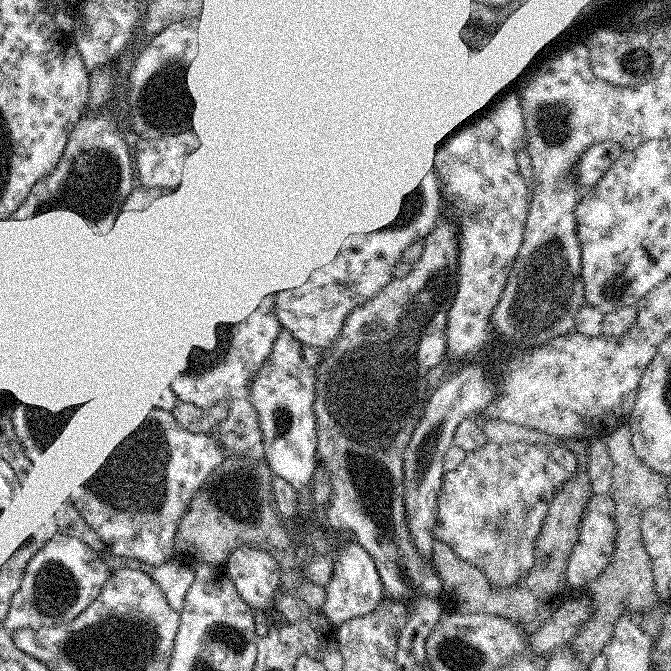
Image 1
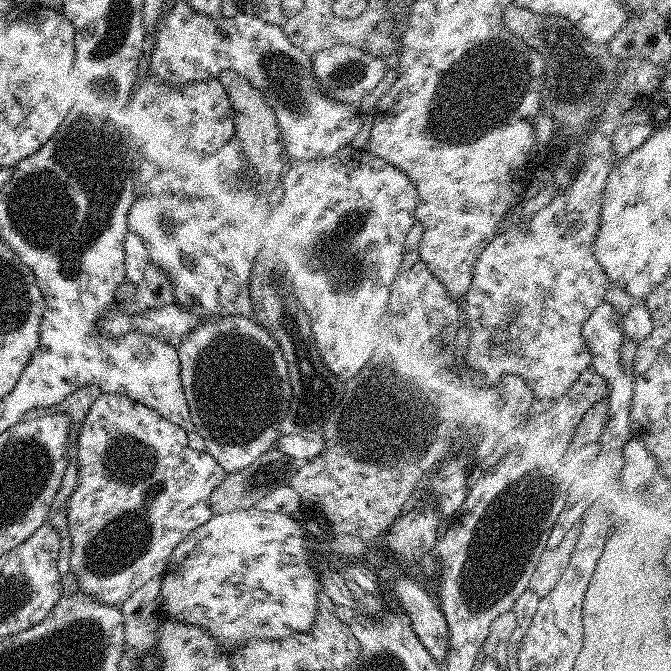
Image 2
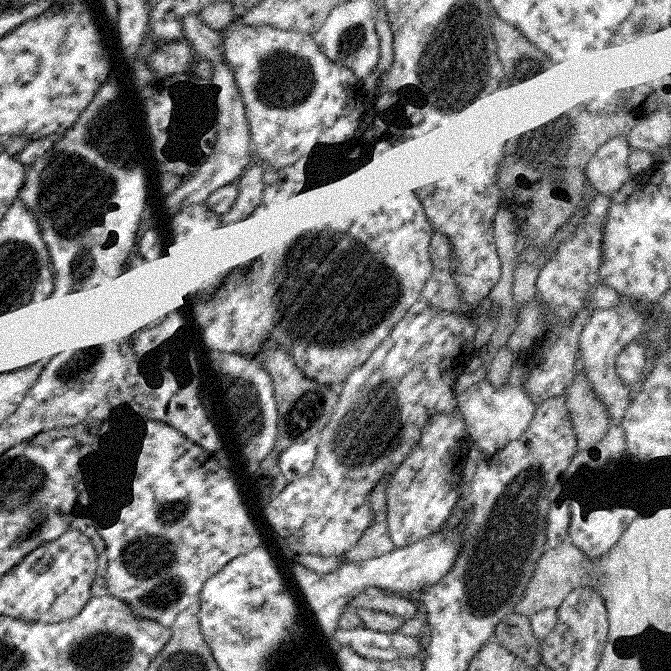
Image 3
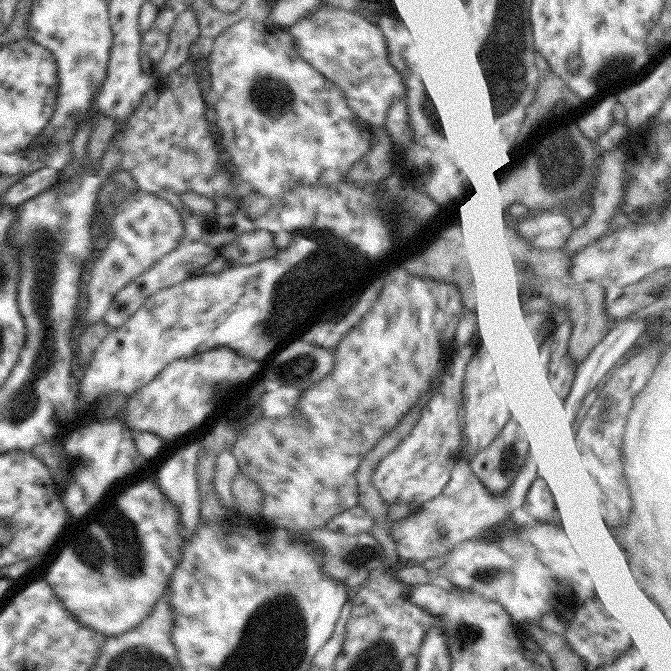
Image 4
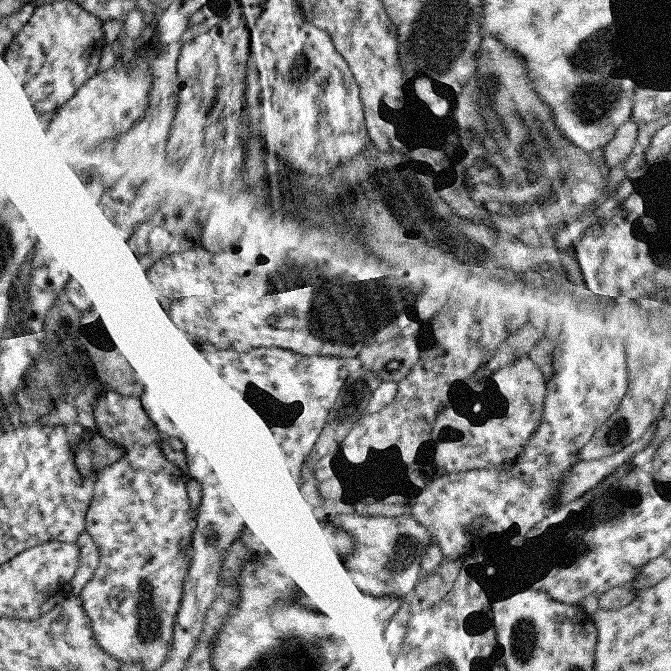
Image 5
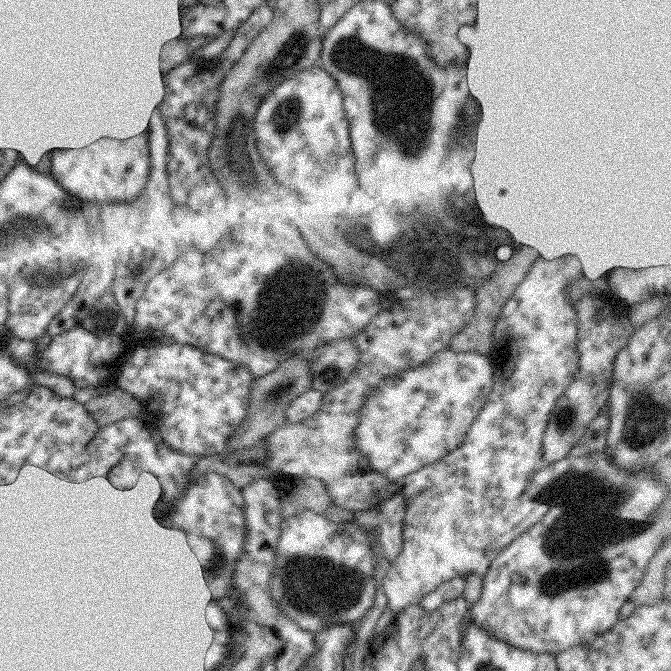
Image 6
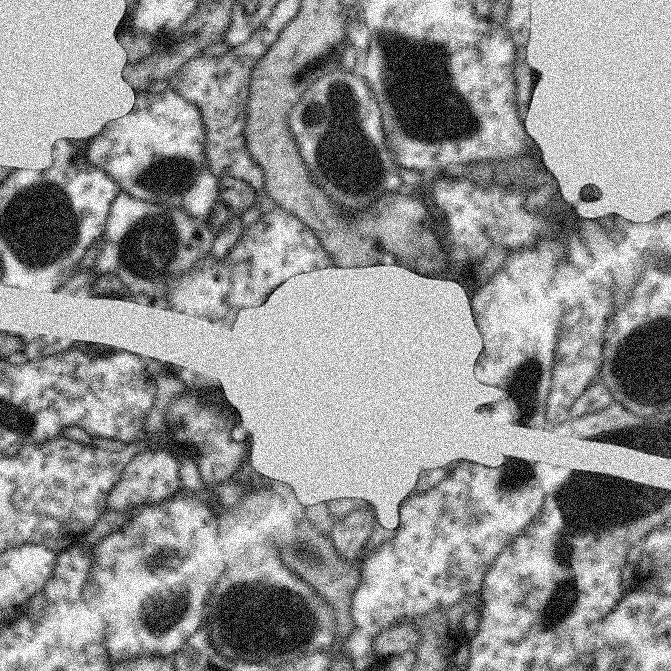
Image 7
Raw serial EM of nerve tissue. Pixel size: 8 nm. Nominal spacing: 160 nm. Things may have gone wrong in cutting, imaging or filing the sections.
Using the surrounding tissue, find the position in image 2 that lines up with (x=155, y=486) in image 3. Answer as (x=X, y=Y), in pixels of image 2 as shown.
(x=140, y=466)

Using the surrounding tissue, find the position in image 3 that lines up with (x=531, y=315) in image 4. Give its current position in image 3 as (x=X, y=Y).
(x=515, y=362)

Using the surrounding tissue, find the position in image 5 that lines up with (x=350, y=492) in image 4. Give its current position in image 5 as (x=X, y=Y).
(x=425, y=477)

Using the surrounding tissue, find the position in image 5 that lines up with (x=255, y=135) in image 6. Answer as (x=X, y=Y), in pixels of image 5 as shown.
(x=268, y=100)

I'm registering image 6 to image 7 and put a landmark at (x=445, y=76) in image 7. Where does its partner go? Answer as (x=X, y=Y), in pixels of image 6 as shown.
(x=422, y=102)

